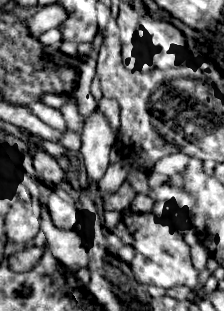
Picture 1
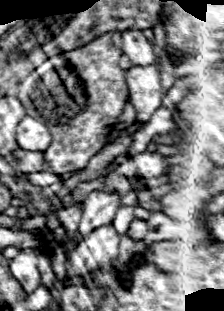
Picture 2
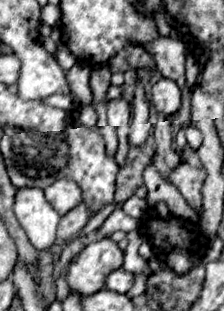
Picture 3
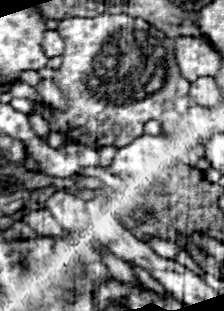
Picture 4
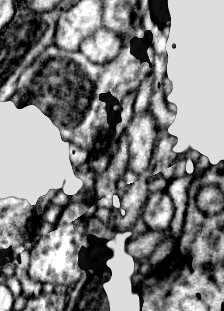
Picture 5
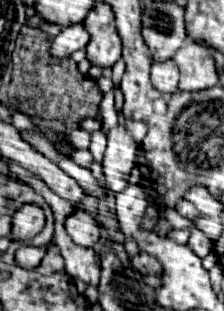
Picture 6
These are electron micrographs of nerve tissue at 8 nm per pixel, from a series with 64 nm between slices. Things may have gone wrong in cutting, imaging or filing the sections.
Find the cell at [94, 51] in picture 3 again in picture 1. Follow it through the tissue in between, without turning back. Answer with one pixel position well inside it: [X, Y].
[162, 259]

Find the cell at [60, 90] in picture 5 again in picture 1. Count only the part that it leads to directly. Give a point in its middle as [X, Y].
[183, 113]

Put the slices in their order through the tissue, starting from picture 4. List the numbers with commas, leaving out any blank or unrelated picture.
4, 6, 1, 5, 3, 2

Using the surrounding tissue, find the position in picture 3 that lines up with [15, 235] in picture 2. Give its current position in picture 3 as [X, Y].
[147, 254]

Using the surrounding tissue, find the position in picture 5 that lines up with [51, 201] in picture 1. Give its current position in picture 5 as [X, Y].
[172, 199]

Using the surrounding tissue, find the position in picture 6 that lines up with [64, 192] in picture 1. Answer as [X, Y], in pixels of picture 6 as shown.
[80, 209]

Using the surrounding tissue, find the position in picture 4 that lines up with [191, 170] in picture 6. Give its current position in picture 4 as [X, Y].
[98, 91]

